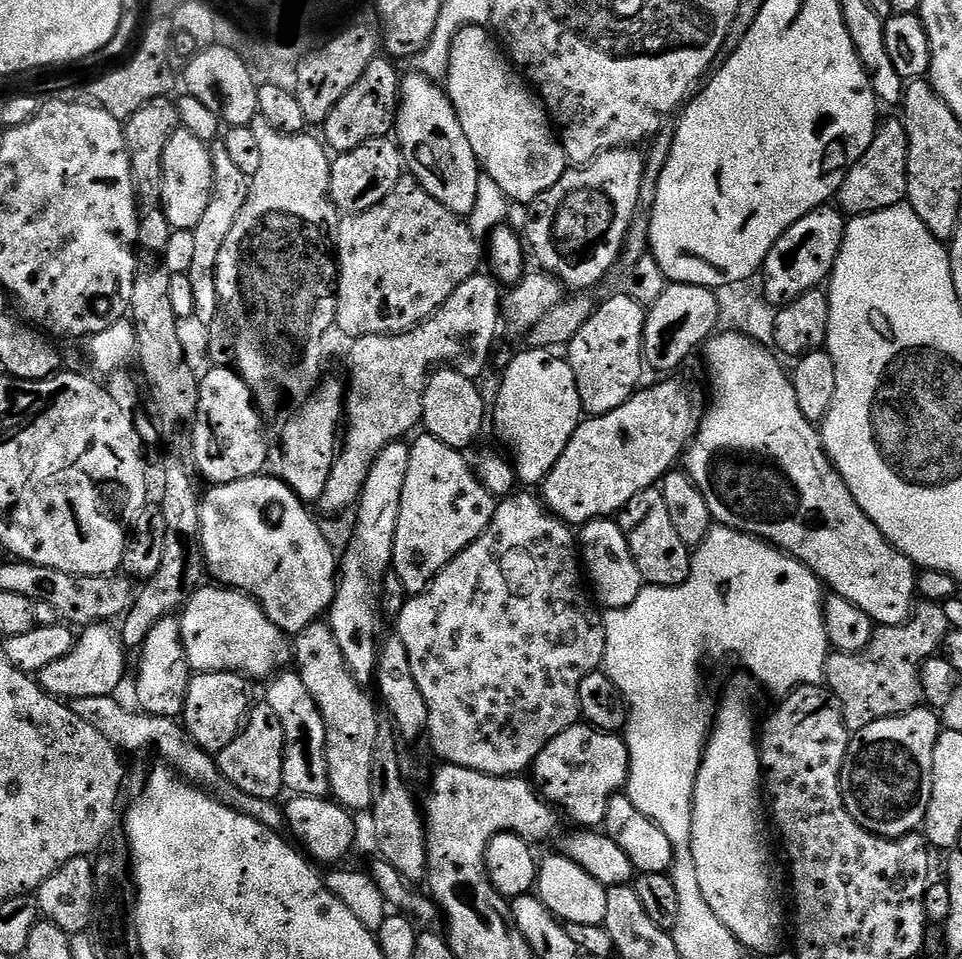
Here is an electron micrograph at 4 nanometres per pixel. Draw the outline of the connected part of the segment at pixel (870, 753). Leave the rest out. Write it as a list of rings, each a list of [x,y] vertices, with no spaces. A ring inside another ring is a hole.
[[[921,706],[900,716],[870,722],[870,726],[855,733],[844,765],[844,801],[846,810],[850,810],[850,814],[866,831],[873,832],[875,836],[885,836],[887,840],[900,840],[923,829],[934,778],[934,746],[941,731],[941,717],[933,709]]]

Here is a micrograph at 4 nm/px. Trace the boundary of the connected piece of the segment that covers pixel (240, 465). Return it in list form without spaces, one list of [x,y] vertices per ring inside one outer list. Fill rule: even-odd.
[[[212,366],[209,369],[198,380],[196,419],[190,429],[196,471],[212,486],[259,477],[268,460],[268,444],[264,441],[262,416],[252,399],[250,386],[246,386],[235,367]]]

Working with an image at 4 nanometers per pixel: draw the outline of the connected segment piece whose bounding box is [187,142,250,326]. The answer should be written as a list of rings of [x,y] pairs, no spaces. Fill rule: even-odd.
[[[213,143],[211,149],[214,162],[214,186],[210,194],[210,206],[206,206],[206,211],[202,214],[202,222],[198,222],[198,226],[192,229],[194,259],[187,273],[194,293],[195,319],[201,320],[201,325],[204,326],[217,320],[218,313],[221,311],[216,281],[218,254],[222,251],[222,242],[226,242],[226,237],[229,236],[230,229],[234,226],[234,218],[238,218],[238,214],[242,214],[242,206],[246,206],[250,183],[250,177],[242,174],[242,170],[238,170],[238,165],[232,161],[230,154],[226,154],[223,143]]]

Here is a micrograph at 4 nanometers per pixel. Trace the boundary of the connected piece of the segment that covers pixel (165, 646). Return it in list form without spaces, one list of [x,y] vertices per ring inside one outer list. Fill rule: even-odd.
[[[170,615],[159,620],[150,630],[150,634],[146,638],[146,642],[139,649],[138,655],[140,655],[140,669],[136,672],[136,700],[140,703],[137,704],[139,711],[149,712],[152,716],[161,716],[171,720],[183,717],[190,669],[188,667],[184,643],[180,637],[179,619],[175,615]]]

